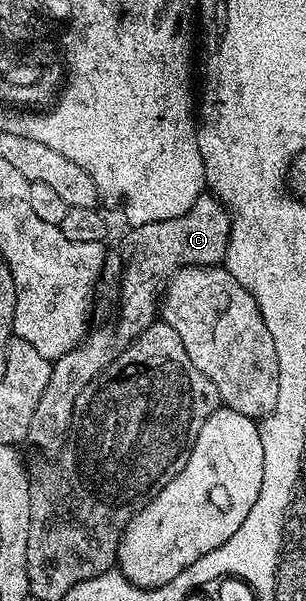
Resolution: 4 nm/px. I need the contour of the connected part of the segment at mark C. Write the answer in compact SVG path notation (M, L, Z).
M203 192L176 220L156 220L152 224L140 224L127 229L118 246L118 258L109 259L104 274L106 290L118 294L106 302L107 322L96 330L91 329L81 344L64 356L53 359L48 376L48 388L36 404L32 424L28 424L26 442L38 450L61 450L66 435L70 433L72 412L80 392L101 370L108 368L140 332L144 332L160 314L160 299L167 282L185 266L216 266L226 257L226 245L230 243L231 213L213 194Z

